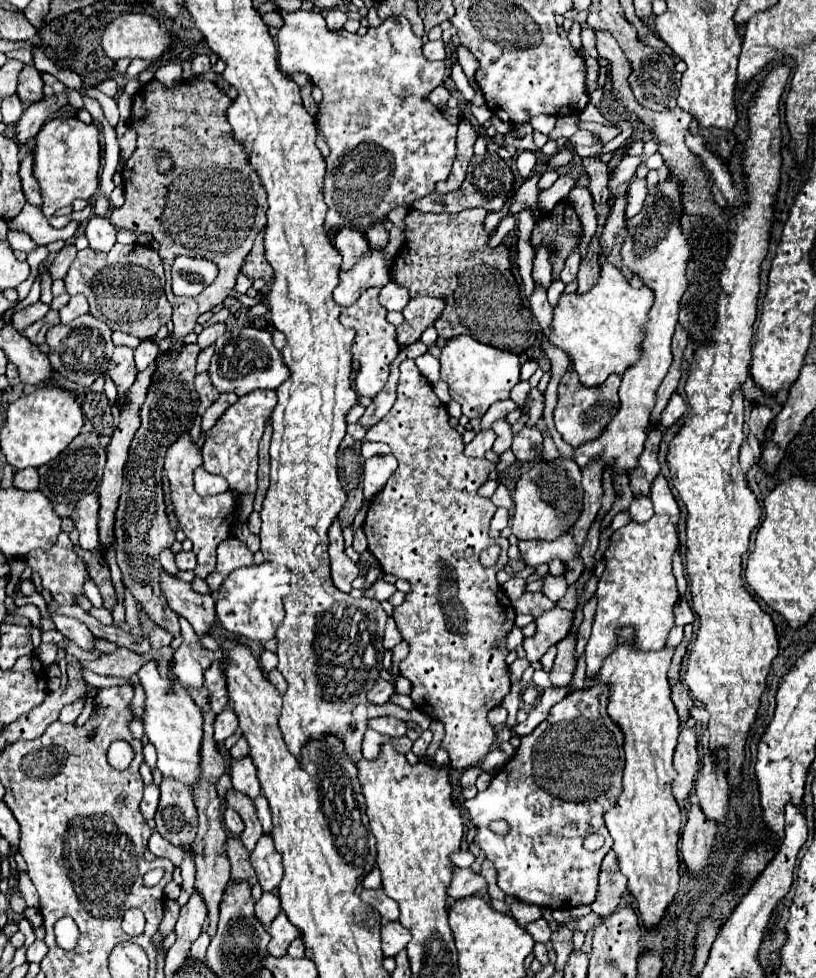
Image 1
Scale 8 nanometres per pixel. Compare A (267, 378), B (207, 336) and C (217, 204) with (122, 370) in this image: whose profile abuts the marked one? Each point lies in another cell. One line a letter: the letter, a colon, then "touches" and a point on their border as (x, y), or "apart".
A: apart
B: apart
C: touches (130, 386)

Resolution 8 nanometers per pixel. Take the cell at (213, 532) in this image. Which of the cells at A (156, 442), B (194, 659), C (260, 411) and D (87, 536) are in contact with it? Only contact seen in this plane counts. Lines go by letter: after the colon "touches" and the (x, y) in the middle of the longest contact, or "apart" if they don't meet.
A: touches (167, 449)
B: apart
C: touches (202, 456)
D: apart

